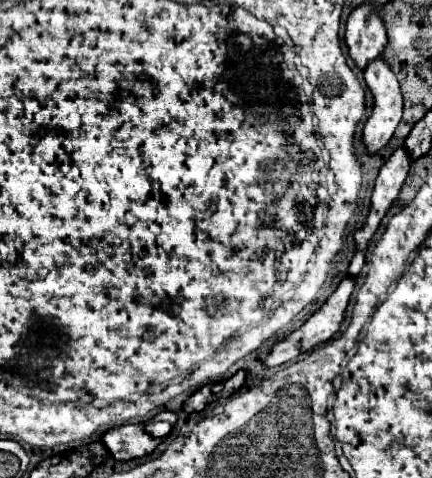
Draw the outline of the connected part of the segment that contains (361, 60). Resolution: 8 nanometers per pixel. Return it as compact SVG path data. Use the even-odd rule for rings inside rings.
M367 1L351 11L347 19L345 43L349 47L349 55L361 69L367 65L367 61L383 53L387 45L387 33L375 3Z

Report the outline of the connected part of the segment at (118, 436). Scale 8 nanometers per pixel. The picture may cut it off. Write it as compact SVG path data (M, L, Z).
M137 423L137 425L121 425L107 431L101 441L115 459L127 461L127 459L141 459L153 453L161 439L151 437L145 431L145 425Z

